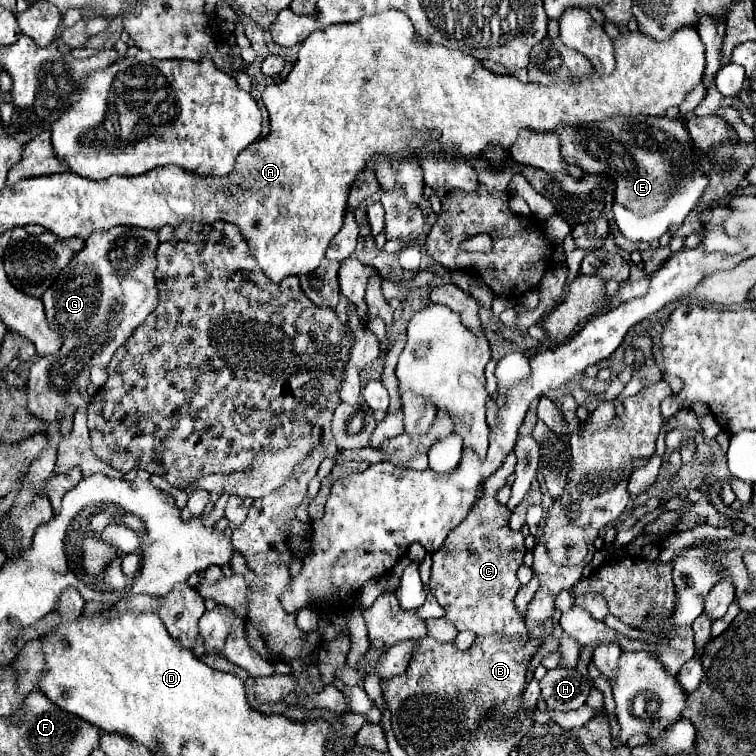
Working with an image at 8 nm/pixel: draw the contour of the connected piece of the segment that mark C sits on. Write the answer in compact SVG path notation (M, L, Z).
M510 452L502 466L484 480L482 498L432 554L432 576L428 586L438 604L446 610L444 618L448 618L458 632L470 630L476 636L502 636L522 642L522 636L526 640L526 626L514 606L514 596L520 590L516 570L526 554L524 534L508 526L512 512L496 500L498 490L506 484L514 466L516 456Z

